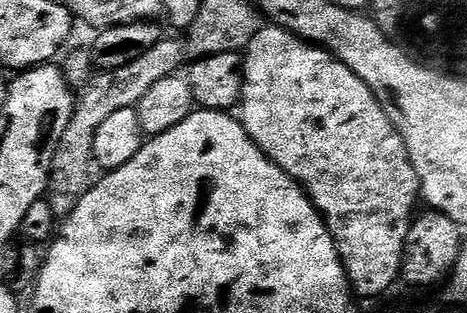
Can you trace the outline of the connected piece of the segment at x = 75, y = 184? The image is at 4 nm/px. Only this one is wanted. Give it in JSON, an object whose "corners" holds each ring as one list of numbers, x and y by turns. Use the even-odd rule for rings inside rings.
{"corners":[[168,36,161,37,158,44,154,44,136,61,124,65,120,69,103,71,97,73,88,84,87,88,77,101,76,111,72,114,71,122,67,125,66,132,63,133,62,140,56,146,54,160,52,161,52,171,49,174,49,188,46,192,46,200,51,204,51,210,55,212,58,218,65,218,74,210,78,200,87,192,92,184,90,179,90,168,94,164,93,142,94,136,102,126,107,117,114,115,118,111,129,110,137,107,144,95,149,92,158,80,173,77,180,66,180,61,184,58,184,50]]}

